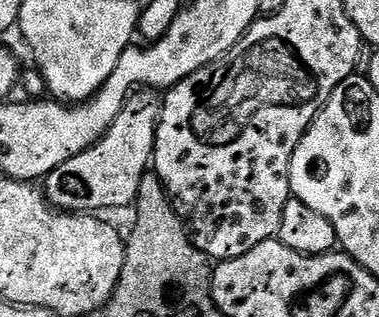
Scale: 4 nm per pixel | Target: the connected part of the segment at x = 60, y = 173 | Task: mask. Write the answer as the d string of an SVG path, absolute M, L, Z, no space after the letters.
M140 90L125 102L117 122L92 148L69 158L45 178L47 201L60 212L99 214L102 208L134 205L141 178L149 171L155 154L161 96L155 90Z

